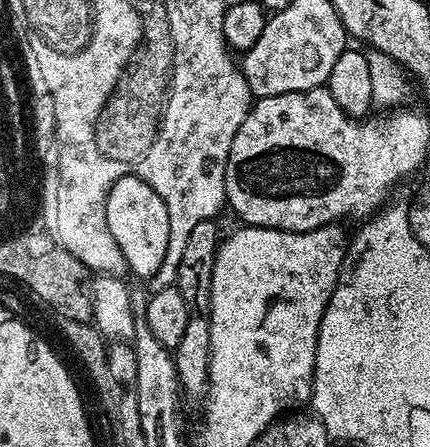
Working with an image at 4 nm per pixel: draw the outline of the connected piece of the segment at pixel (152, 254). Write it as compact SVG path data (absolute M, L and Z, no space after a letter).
M134 174L117 175L114 186L106 202L106 226L110 226L110 234L114 243L120 247L123 263L136 276L155 277L166 258L166 250L170 242L170 218L166 210L166 202L159 194Z

